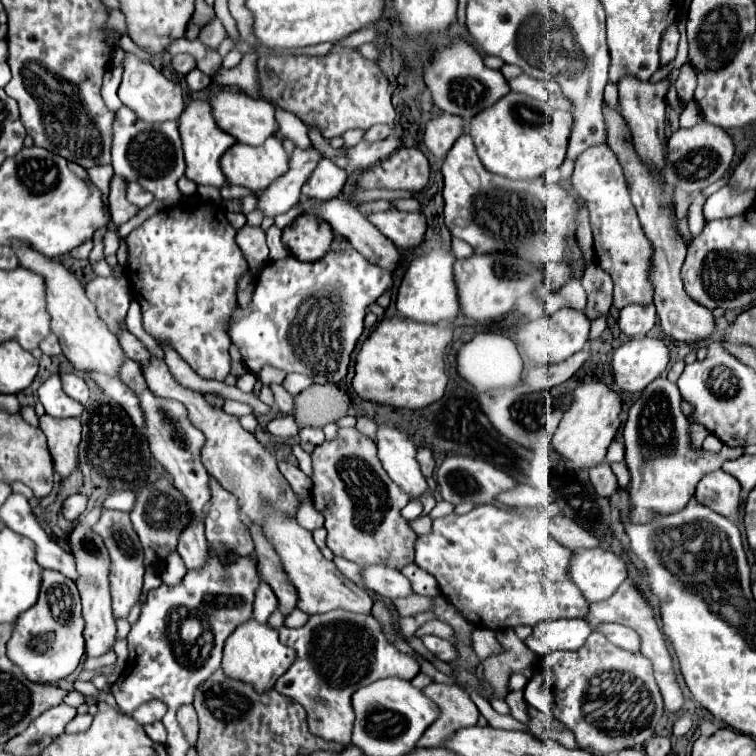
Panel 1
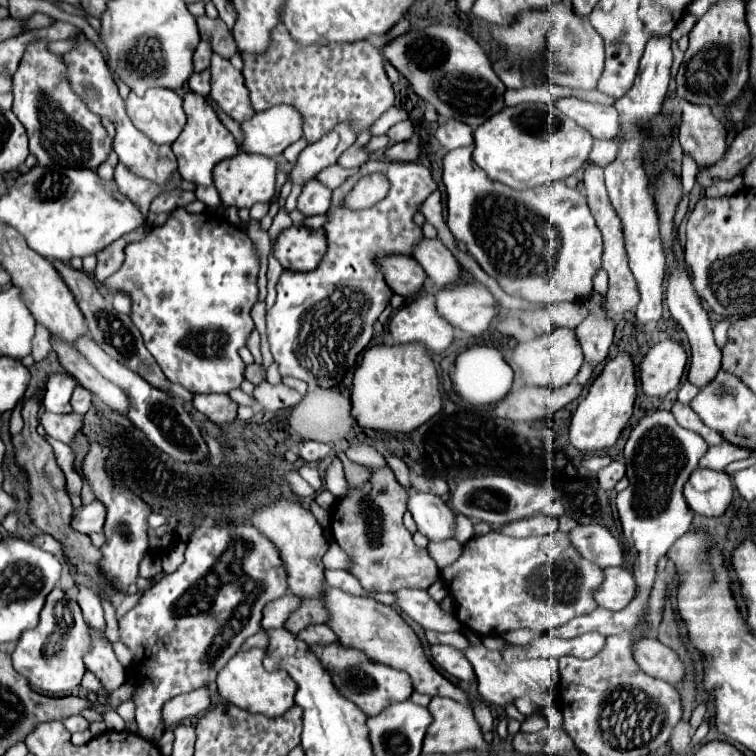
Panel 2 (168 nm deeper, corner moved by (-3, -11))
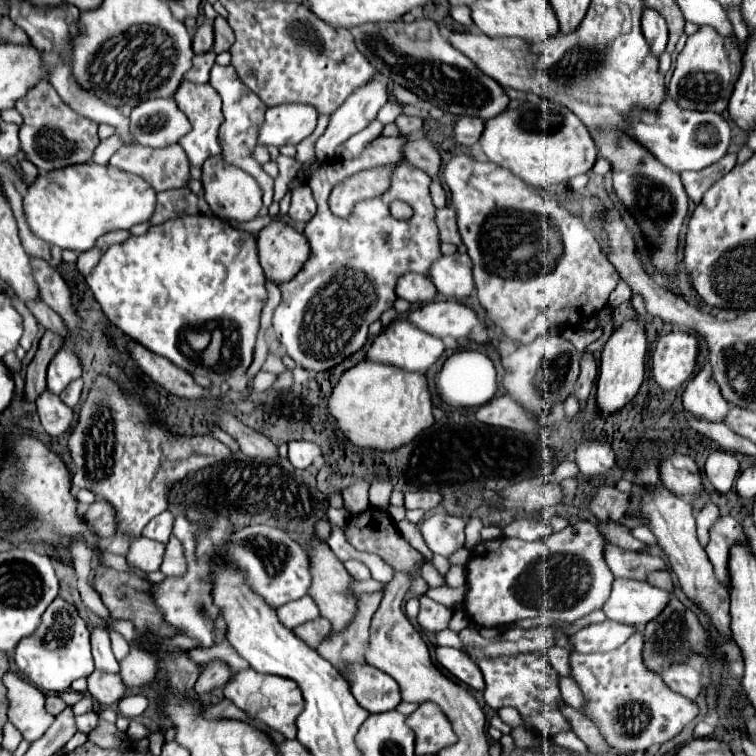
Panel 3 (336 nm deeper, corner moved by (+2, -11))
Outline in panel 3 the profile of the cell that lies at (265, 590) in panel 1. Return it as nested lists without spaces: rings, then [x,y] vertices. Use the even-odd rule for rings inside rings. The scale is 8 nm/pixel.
[[[307,595],[303,599],[297,599],[297,601],[291,601],[283,607],[277,609],[277,615],[281,619],[281,623],[289,629],[293,627],[299,627],[311,619],[317,619],[319,617],[319,607],[315,605],[315,601]]]

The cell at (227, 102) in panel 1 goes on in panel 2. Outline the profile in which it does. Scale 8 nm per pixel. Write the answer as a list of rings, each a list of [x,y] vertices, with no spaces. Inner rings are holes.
[[[276,105],[276,107],[270,107],[268,111],[254,113],[254,117],[246,119],[240,127],[244,133],[242,151],[266,155],[266,157],[282,155],[282,151],[288,145],[296,143],[302,137],[302,117],[300,117],[300,113],[292,111],[292,107],[288,107],[288,105]]]

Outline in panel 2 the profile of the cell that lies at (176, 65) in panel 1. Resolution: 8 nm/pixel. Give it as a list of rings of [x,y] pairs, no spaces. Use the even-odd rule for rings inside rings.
[[[200,41],[200,45],[194,51],[194,73],[200,73],[210,67],[210,55],[212,55],[210,45],[206,41]]]

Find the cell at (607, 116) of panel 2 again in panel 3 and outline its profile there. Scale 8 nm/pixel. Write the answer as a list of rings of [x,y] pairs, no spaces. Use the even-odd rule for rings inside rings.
[[[667,99],[657,113],[641,113],[639,121],[637,115],[631,115],[633,121],[627,127],[641,145],[645,145],[665,167],[675,173],[681,171],[701,171],[717,163],[729,149],[731,143],[731,127],[721,113],[713,111],[687,111],[677,107],[675,101]]]

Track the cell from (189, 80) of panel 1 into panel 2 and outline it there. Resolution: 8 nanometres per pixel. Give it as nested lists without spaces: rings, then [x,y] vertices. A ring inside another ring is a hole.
[[[202,71],[202,73],[194,73],[190,79],[188,79],[188,85],[194,93],[206,97],[210,95],[210,71]]]

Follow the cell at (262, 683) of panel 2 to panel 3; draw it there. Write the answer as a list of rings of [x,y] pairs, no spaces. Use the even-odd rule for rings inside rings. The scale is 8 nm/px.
[[[245,669],[245,671],[237,671],[233,675],[233,679],[227,683],[223,693],[241,711],[245,711],[245,715],[251,721],[263,723],[287,739],[295,739],[295,733],[297,733],[295,719],[299,717],[299,711],[303,711],[303,695],[301,695],[297,683],[291,683],[289,679],[277,677],[277,675],[263,675],[253,669]]]

